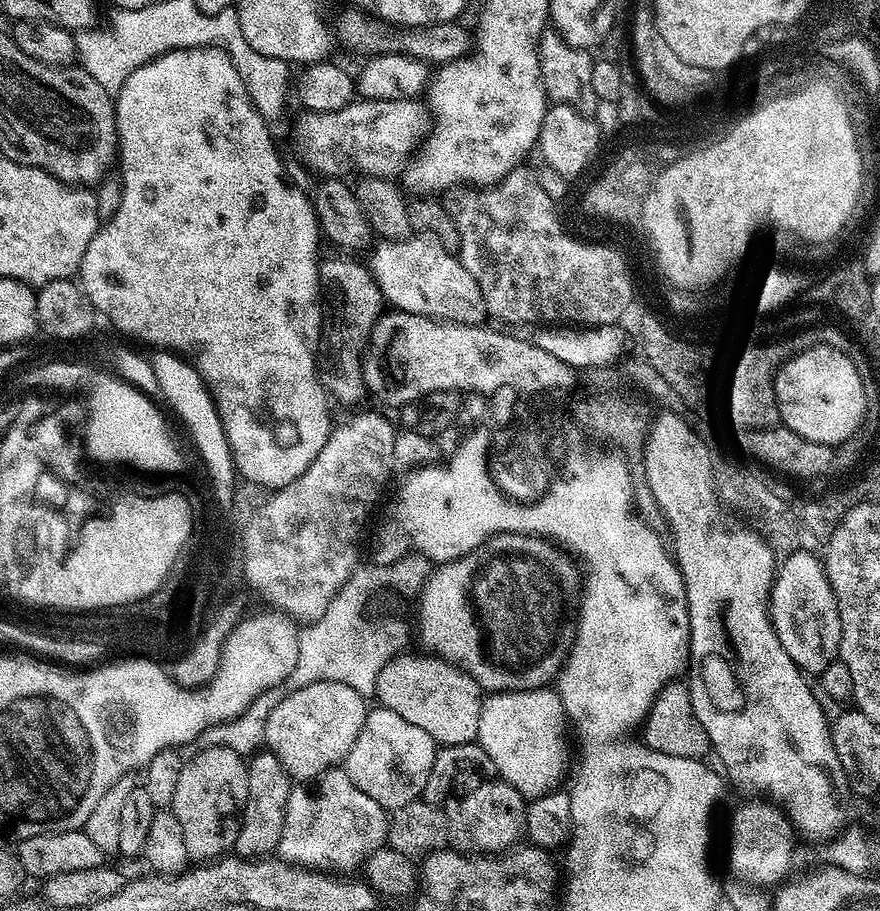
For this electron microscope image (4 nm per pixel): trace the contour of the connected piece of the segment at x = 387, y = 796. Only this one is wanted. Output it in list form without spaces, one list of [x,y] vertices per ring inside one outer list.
[[[376,706],[369,711],[342,766],[362,794],[370,794],[385,810],[395,810],[423,797],[437,747],[436,740],[426,730],[406,722],[406,718],[398,718],[394,710]]]

